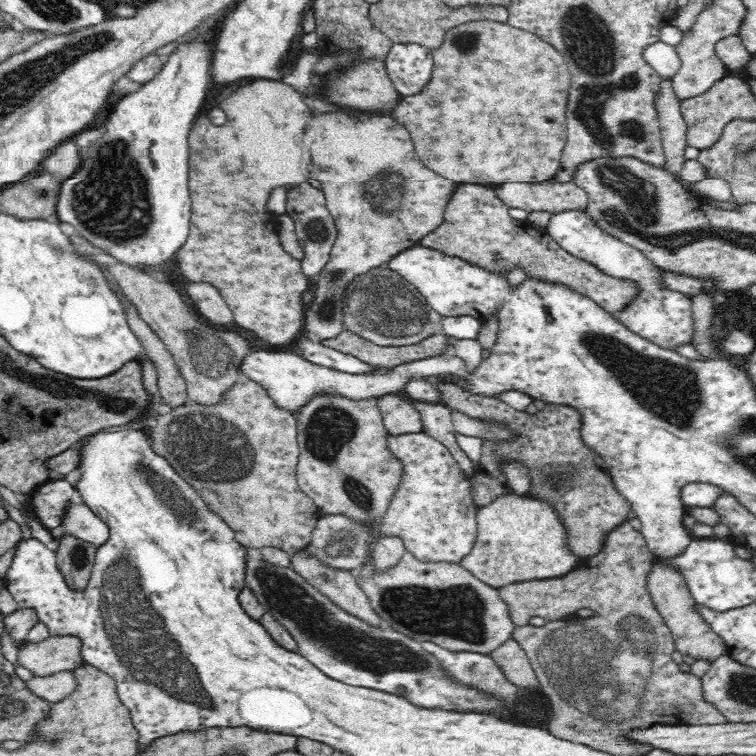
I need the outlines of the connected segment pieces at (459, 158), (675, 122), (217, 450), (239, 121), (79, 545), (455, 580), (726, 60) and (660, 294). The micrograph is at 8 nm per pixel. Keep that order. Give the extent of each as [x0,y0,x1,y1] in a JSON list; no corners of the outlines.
[[391,18,571,186],[653,80,687,180],[148,379,321,553],[175,78,312,346],[55,534,96,590],[359,551,516,654],[714,36,754,76],[544,209,693,350]]

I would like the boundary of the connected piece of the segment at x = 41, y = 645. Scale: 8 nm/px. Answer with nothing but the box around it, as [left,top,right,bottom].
[18,636,84,677]

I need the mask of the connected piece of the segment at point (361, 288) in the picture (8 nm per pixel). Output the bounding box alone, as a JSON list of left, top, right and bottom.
[343,265,441,347]

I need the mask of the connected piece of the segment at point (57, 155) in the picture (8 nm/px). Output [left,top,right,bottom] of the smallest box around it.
[41,140,82,182]

